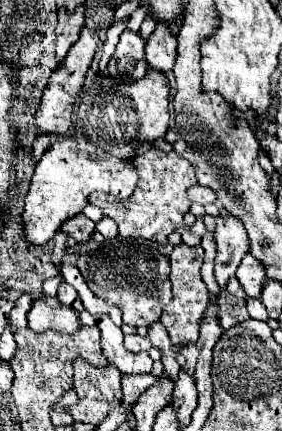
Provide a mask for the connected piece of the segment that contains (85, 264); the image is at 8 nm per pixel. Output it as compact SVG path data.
M113 239L105 241L95 251L81 253L77 267L89 289L97 297L115 303L123 311L123 323L131 327L147 327L149 323L159 321L165 303L171 299L169 257L159 253L159 249L151 249L147 255L141 247L137 247L137 243L129 239Z

